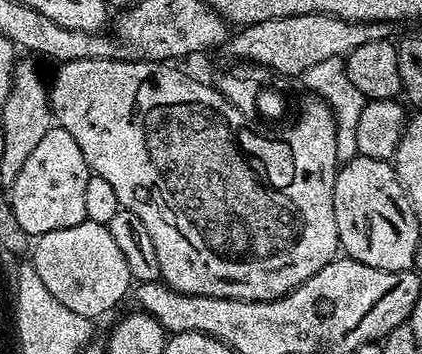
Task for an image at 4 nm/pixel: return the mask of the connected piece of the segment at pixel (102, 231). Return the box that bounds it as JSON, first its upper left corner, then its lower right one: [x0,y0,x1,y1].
[30,219,134,319]

